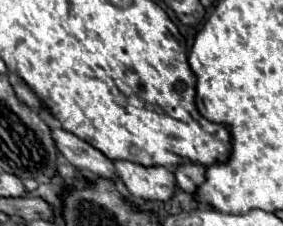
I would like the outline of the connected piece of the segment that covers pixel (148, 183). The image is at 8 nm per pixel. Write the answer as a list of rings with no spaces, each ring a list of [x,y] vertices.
[[[113,160],[117,176],[135,198],[169,200],[175,190],[175,176],[165,166],[141,166],[131,160]]]

